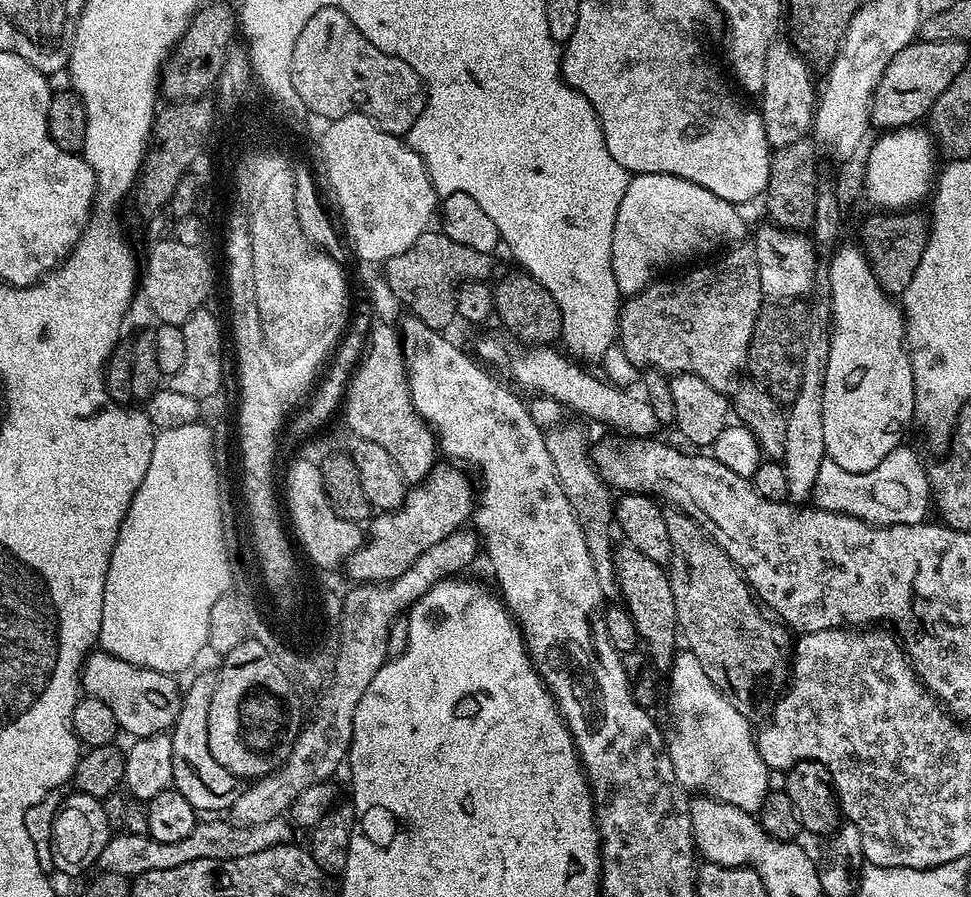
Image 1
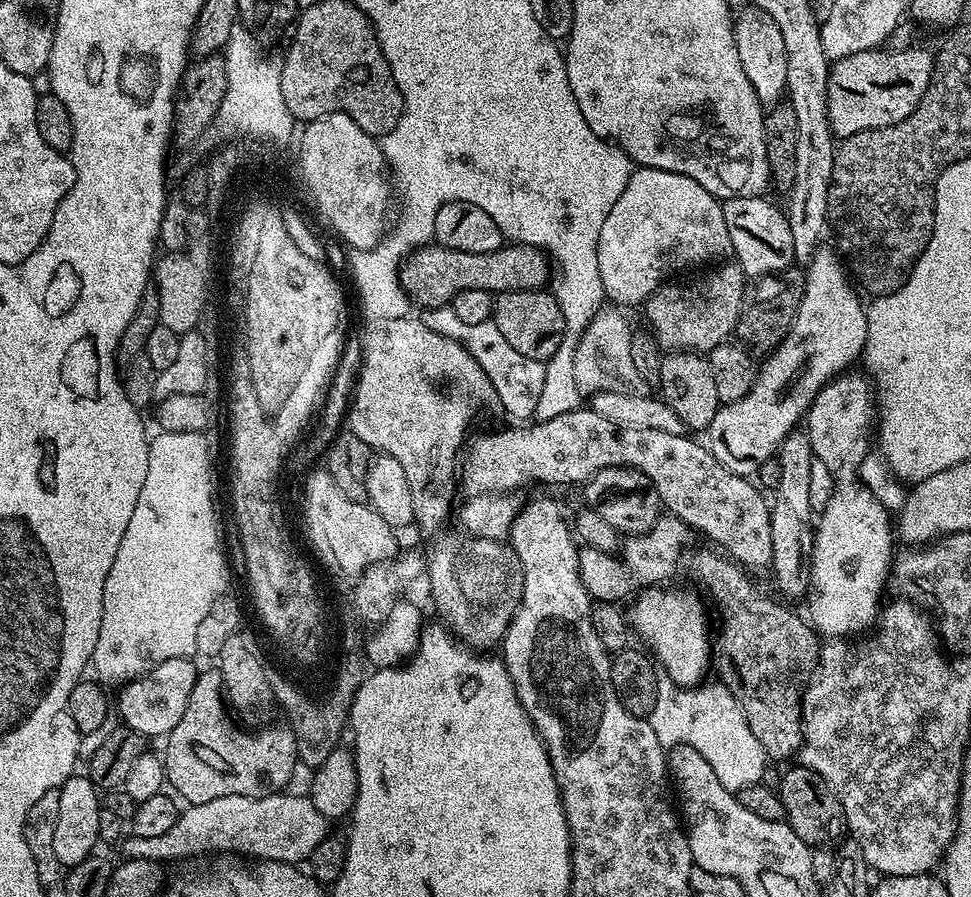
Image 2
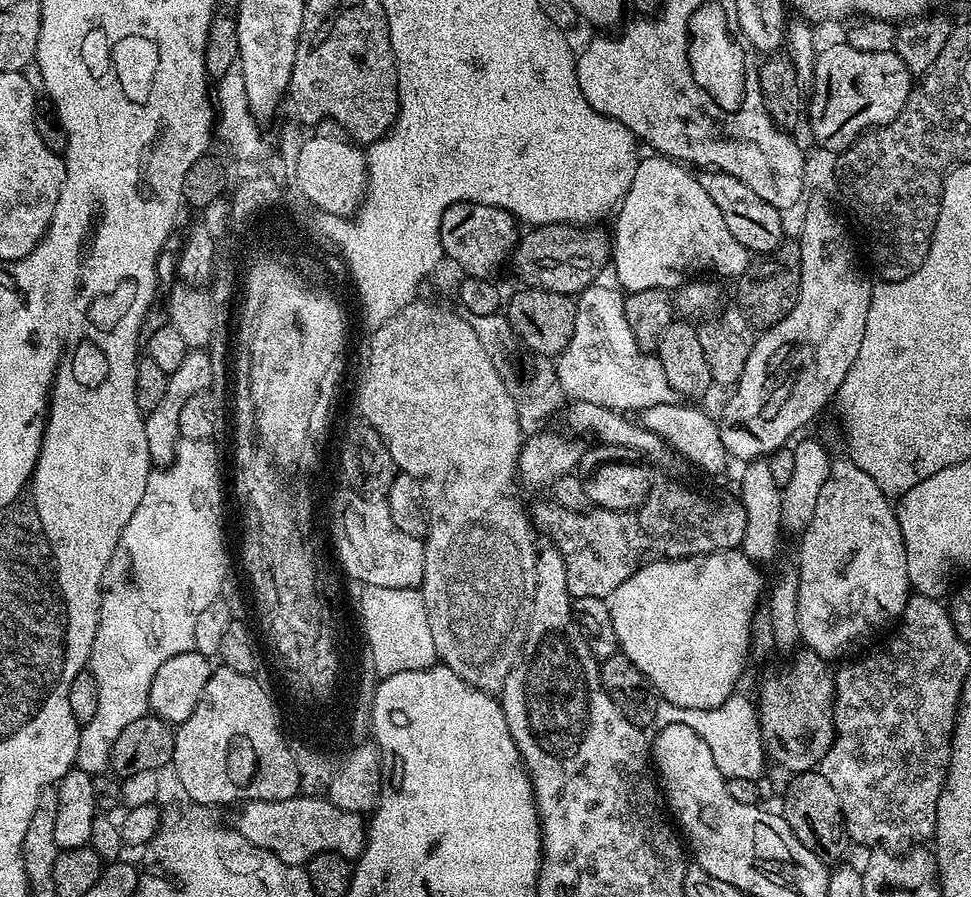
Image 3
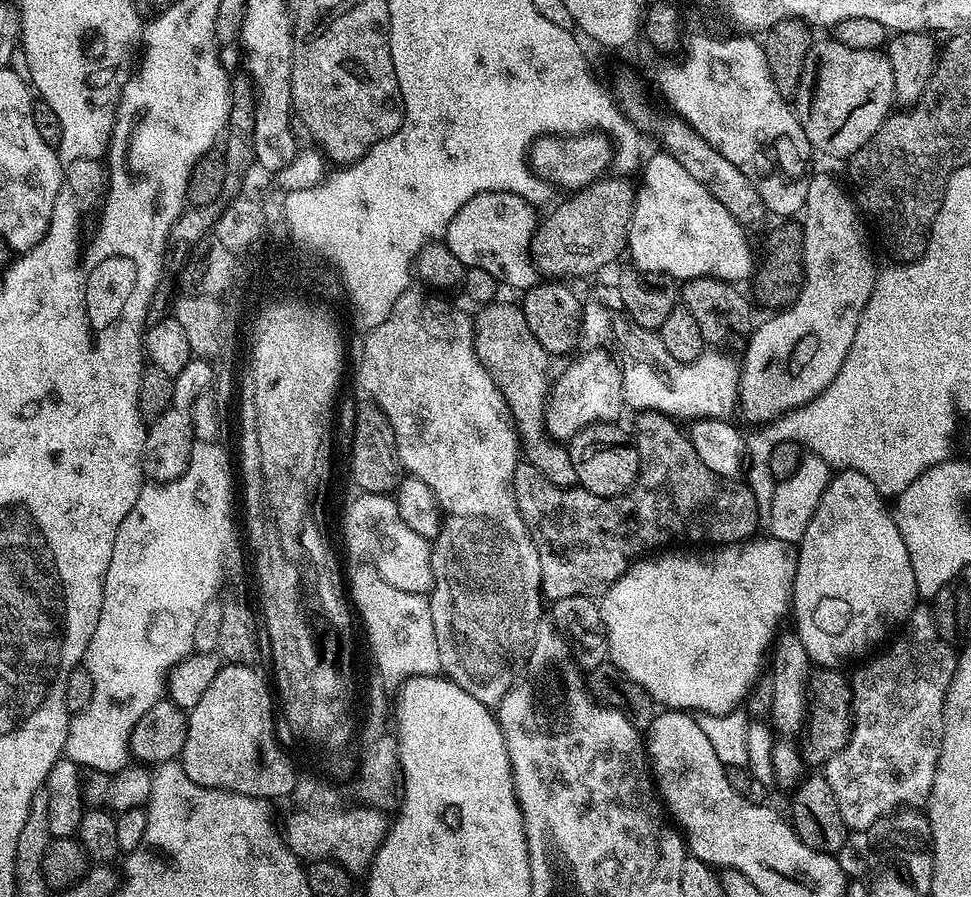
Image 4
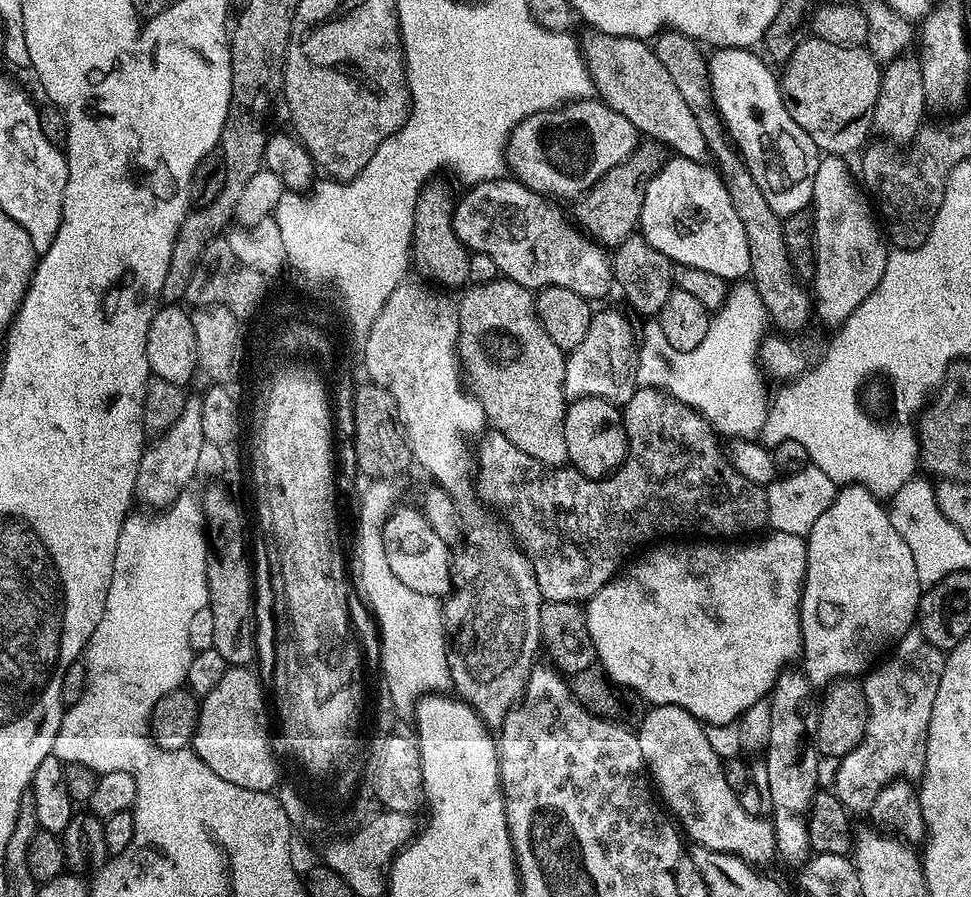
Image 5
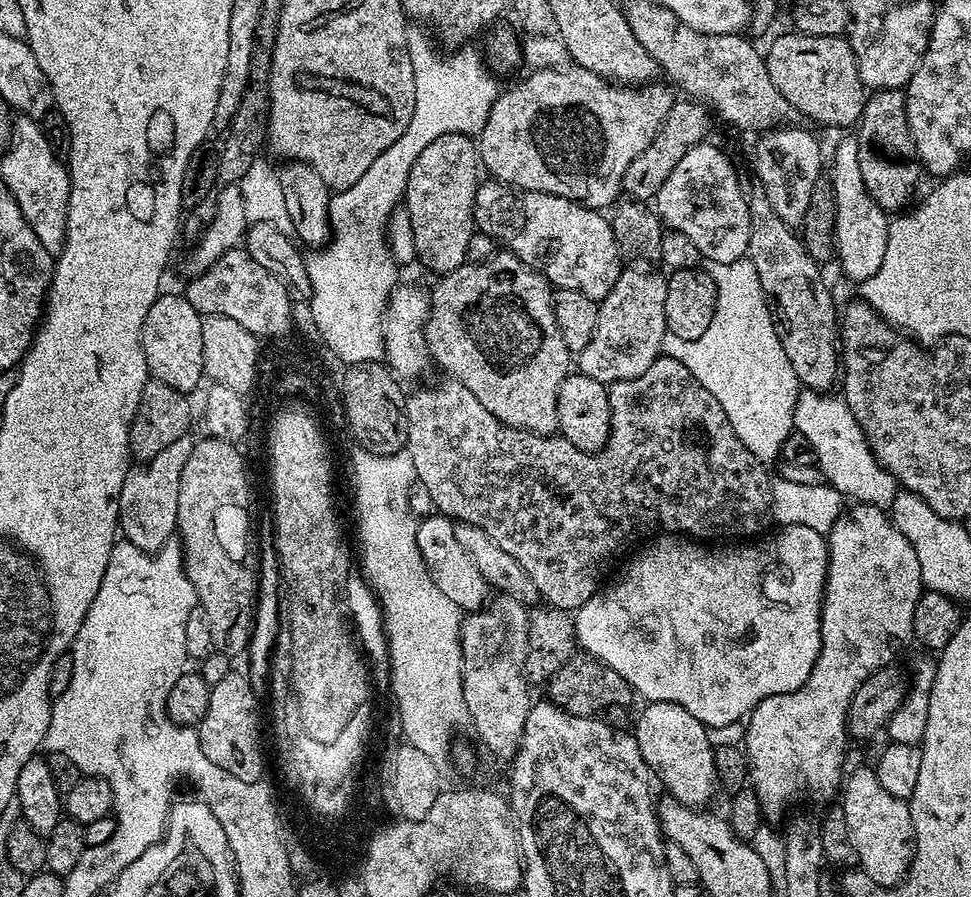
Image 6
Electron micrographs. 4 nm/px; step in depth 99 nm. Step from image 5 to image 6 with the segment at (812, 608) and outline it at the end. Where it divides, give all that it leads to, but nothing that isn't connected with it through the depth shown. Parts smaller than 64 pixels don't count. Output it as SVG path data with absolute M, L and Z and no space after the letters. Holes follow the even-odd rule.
M858 503L845 507L834 522L832 529L826 533L826 539L828 542L828 577L824 583L824 605L820 607L820 653L814 662L814 670L810 670L810 678L806 678L806 682L798 691L790 694L774 694L770 698L758 702L755 710L748 713L746 717L742 749L745 756L747 756L747 779L750 781L750 787L756 792L757 798L760 799L760 808L763 815L768 818L782 815L787 804L792 804L795 800L802 799L803 796L809 796L812 800L828 800L835 792L837 795L842 784L842 773L845 771L844 747L850 744L848 734L850 698L854 698L856 688L862 686L862 682L866 682L866 678L870 678L870 674L874 674L879 668L889 667L895 661L892 659L908 643L913 643L914 606L918 606L918 598L921 592L925 591L925 586L922 582L922 570L918 566L918 554L914 554L914 546L910 546L908 539L892 525L889 513L885 509Z

